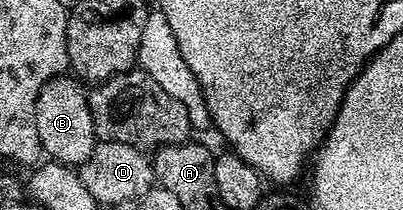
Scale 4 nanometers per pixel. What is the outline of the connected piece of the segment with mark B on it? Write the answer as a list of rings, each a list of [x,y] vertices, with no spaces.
[[[73,76],[53,77],[47,85],[43,85],[36,103],[36,131],[42,153],[60,165],[81,166],[83,161],[90,158],[96,144],[92,115],[86,102],[87,90],[81,87]]]

